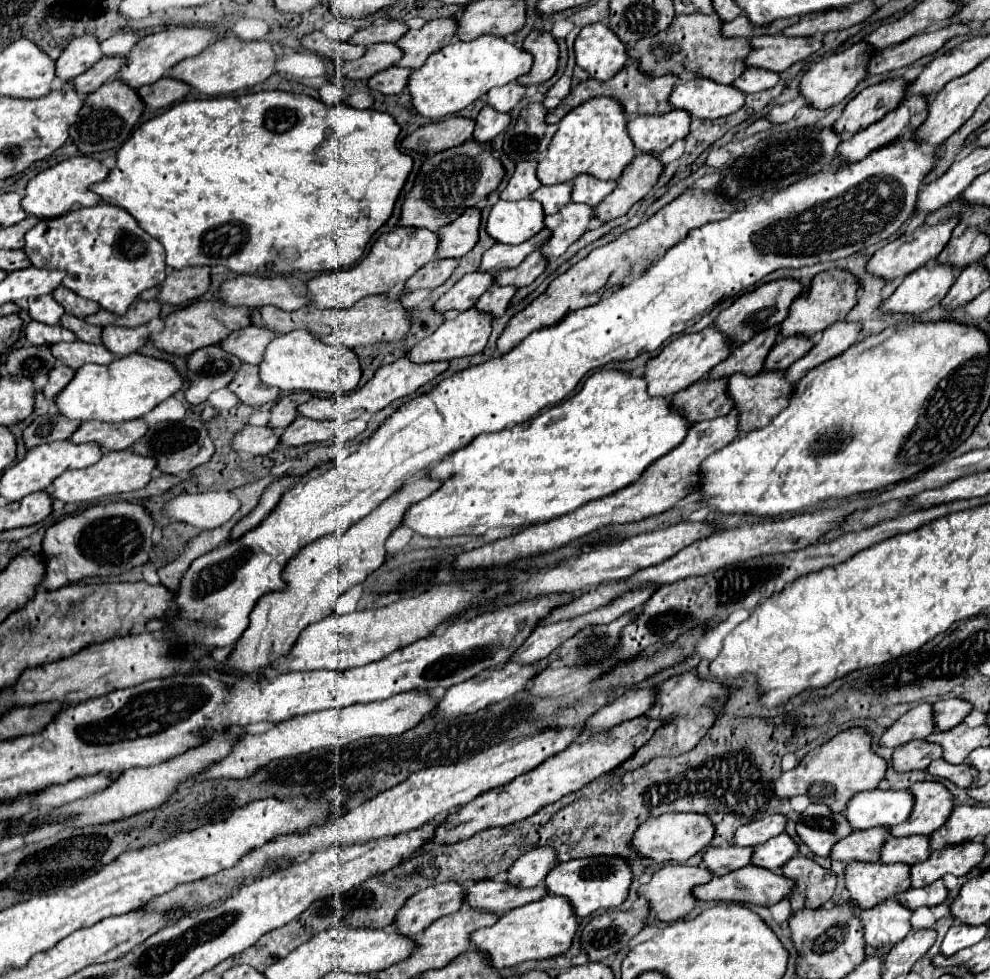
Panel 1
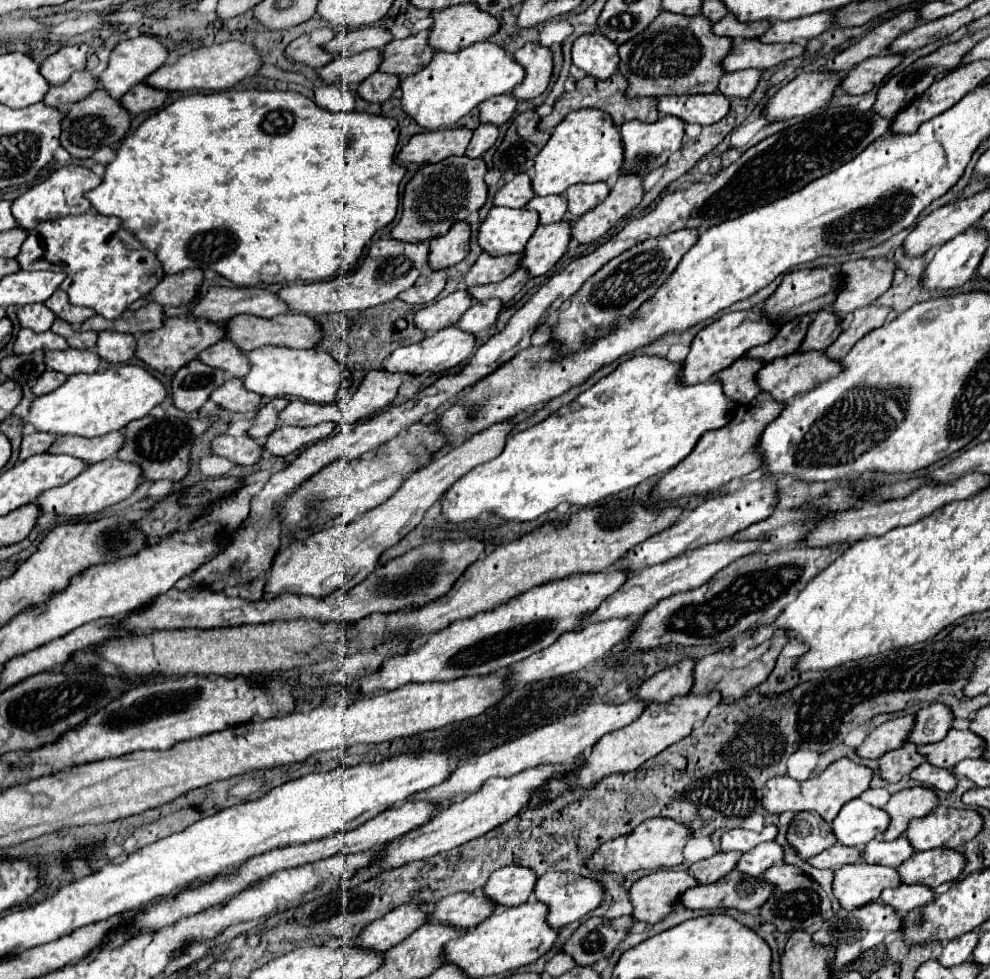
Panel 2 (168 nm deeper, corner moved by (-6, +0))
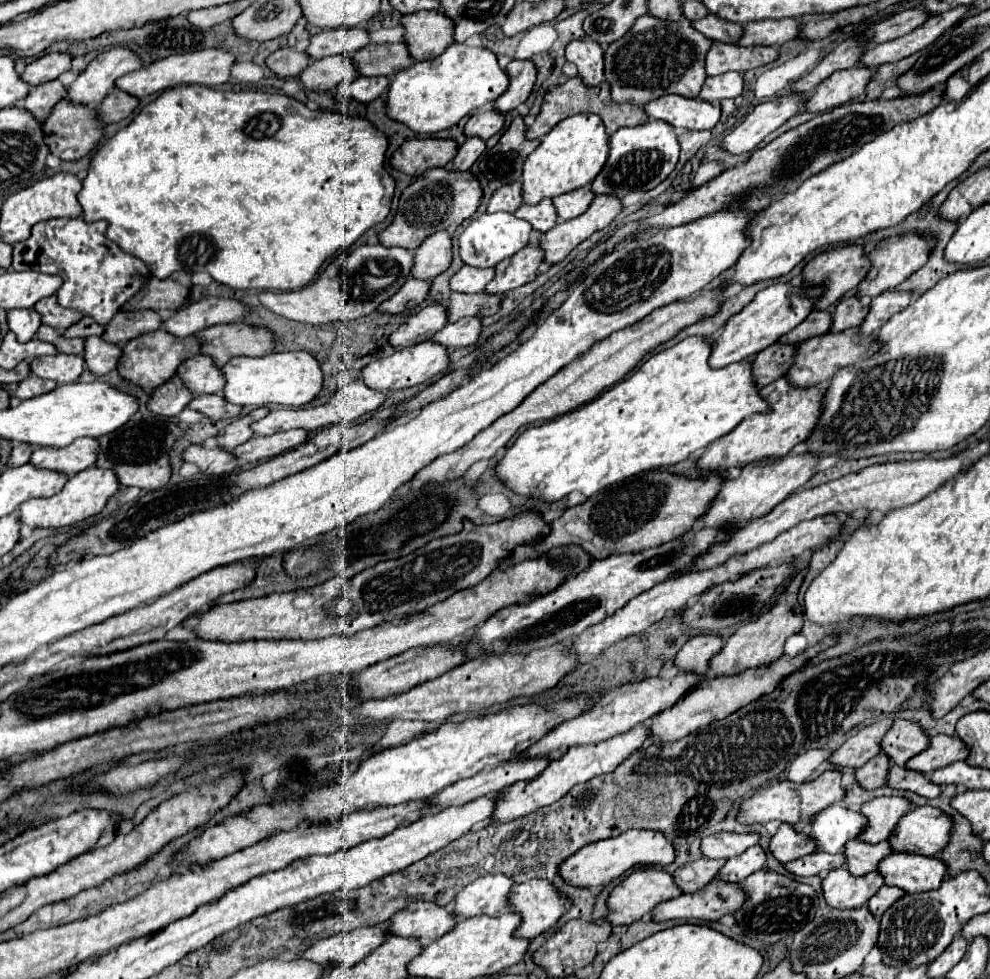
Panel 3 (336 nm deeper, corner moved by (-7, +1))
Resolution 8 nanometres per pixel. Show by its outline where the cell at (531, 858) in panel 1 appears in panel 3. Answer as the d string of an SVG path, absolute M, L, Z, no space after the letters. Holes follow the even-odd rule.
M486 874L468 884L454 898L454 914L458 918L470 918L478 914L498 916L510 910L510 890L514 880L504 874Z

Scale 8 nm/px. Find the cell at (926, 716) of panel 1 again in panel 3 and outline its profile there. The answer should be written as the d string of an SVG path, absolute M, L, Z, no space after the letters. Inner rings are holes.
M886 718L880 722L874 722L866 728L862 728L856 736L848 738L832 756L830 760L836 766L852 766L852 768L860 768L864 766L868 760L872 760L882 748L880 742L884 738L884 734L892 728L894 718Z

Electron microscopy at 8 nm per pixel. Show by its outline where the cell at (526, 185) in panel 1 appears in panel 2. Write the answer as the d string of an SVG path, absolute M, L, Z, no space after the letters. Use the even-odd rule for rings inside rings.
M521 173L521 175L515 175L513 181L505 183L497 193L495 193L495 199L493 199L493 205L497 207L513 207L513 209L519 209L519 207L525 207L529 203L529 199L533 197L533 189L531 189L531 179L527 173Z

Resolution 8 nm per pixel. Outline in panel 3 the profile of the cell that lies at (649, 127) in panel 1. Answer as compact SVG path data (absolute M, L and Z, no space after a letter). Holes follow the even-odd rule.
M650 120L642 126L624 126L610 136L610 156L602 172L592 182L592 192L626 196L632 190L652 190L668 178L676 168L680 156L680 144L674 134L674 128L662 120Z

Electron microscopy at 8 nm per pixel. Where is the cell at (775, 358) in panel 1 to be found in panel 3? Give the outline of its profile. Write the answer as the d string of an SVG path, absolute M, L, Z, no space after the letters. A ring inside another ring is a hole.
M856 296L844 298L836 304L832 312L830 332L842 332L848 328L856 328L858 324L862 324L862 316L866 316L866 306L862 306L862 302Z

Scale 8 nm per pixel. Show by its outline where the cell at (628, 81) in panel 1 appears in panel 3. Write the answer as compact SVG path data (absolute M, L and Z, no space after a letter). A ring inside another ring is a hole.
M580 76L576 78L570 78L566 80L564 84L560 84L558 88L550 88L548 94L544 96L544 104L542 104L542 110L540 114L536 116L536 122L528 128L526 132L526 138L544 138L560 120L568 118L568 116L574 116L578 112L592 112L592 114L598 114L606 126L606 132L608 134L614 134L620 126L638 126L638 124L646 124L648 122L648 116L646 112L636 106L636 104L618 104L610 98L610 84L608 82L602 82L600 86L586 86L584 80Z

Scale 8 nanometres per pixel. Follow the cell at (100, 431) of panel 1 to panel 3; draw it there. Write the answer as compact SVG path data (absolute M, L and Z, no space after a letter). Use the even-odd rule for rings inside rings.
M86 436L82 440L74 440L64 448L36 448L30 462L34 462L38 468L76 474L96 464L98 448L100 448L98 438Z

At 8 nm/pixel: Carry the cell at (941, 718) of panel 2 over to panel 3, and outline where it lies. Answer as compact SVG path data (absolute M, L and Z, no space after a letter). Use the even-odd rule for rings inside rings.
M896 720L882 740L882 752L886 752L894 764L906 764L912 756L926 750L928 744L930 736L918 722Z

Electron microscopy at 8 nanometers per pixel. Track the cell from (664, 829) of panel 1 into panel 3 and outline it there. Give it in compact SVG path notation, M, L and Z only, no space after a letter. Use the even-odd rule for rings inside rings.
M628 830L616 838L600 840L580 848L574 856L562 862L562 876L572 886L586 886L586 888L602 888L608 882L622 876L632 866L666 866L672 864L676 858L676 850L672 842L666 840L664 832L658 830Z

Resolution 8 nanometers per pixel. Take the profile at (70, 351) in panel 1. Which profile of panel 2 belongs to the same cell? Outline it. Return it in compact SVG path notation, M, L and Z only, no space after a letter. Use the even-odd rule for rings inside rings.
M65 349L65 351L47 351L45 365L51 371L59 371L69 375L75 373L93 373L99 369L101 357L95 351L81 351L81 349Z

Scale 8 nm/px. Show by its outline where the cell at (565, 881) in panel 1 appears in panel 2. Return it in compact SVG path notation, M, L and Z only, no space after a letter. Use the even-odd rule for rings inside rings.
M549 871L541 877L537 877L533 895L537 901L545 903L549 909L547 911L547 925L553 929L561 929L561 927L569 925L571 921L583 919L589 911L597 909L603 899L603 887L593 879L585 879L585 877L579 877L569 871Z

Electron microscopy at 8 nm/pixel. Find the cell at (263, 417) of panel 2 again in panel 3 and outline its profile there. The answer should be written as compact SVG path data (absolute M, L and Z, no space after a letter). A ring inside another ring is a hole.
M246 414L246 416L234 420L232 424L228 424L226 430L224 430L224 434L218 436L218 446L226 448L226 450L234 450L236 446L240 446L240 444L244 444L246 440L250 440L250 438L254 436L254 432L252 432L252 428L250 428L250 424L252 424L254 420L256 420L256 418L254 418L252 414Z

